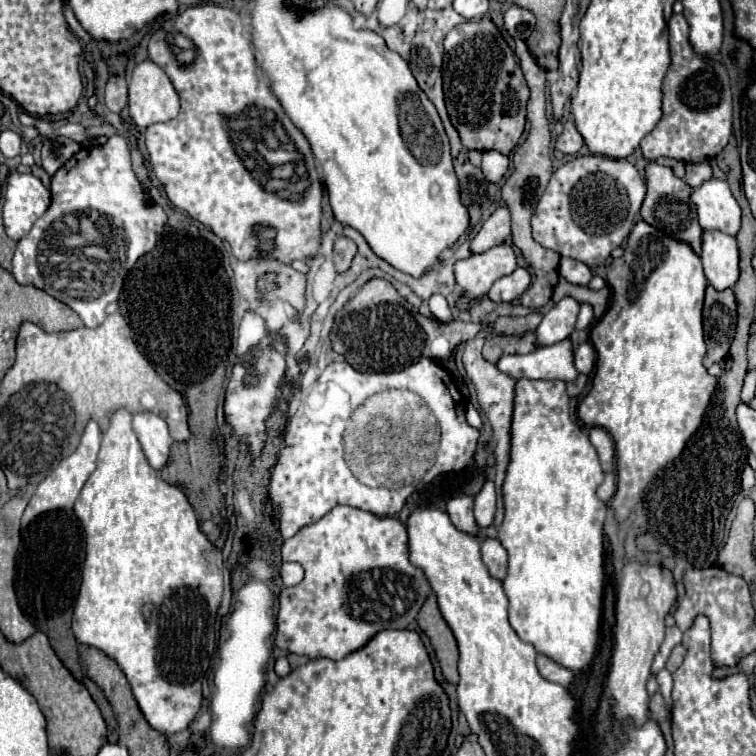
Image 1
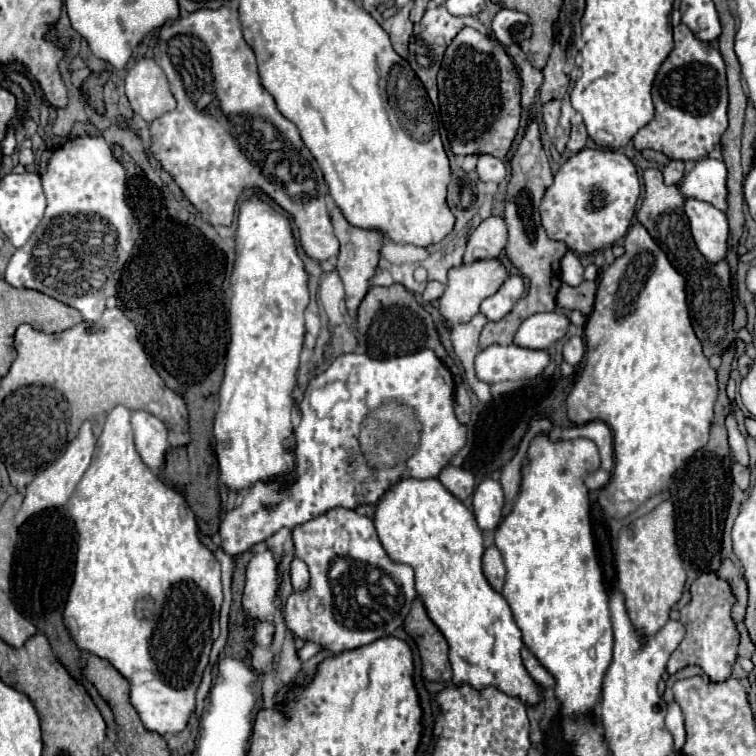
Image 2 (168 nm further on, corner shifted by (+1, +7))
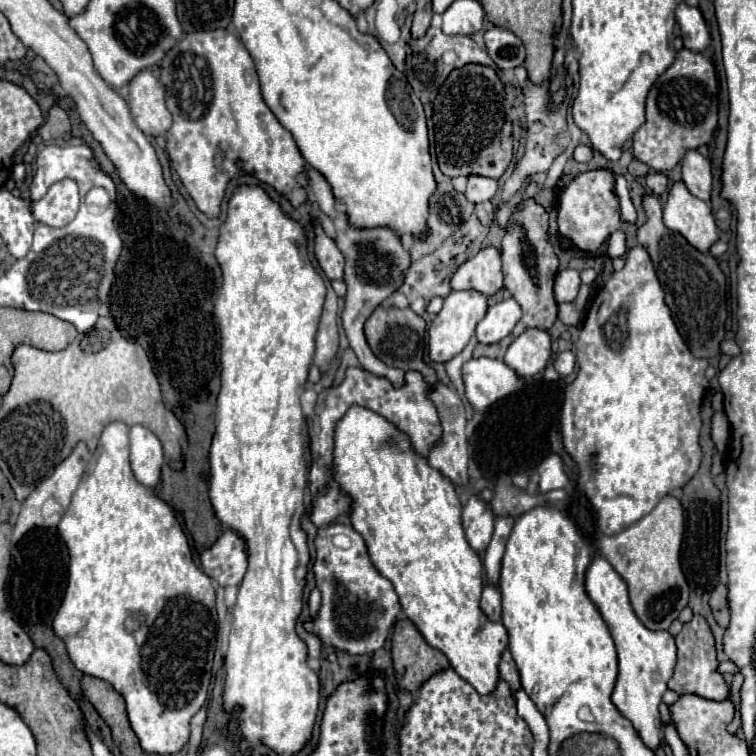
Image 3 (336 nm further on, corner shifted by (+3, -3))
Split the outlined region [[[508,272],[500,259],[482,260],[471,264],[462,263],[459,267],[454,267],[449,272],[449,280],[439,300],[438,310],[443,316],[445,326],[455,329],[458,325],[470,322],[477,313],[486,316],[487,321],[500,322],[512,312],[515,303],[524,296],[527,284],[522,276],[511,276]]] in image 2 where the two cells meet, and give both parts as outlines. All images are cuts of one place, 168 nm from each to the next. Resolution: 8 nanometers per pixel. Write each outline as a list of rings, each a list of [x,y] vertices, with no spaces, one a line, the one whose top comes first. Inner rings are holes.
[[[500,259],[482,260],[471,264],[462,263],[459,267],[454,267],[449,272],[449,280],[439,300],[438,310],[443,316],[445,326],[455,329],[458,325],[470,322],[477,313],[480,313],[482,302],[494,296],[499,287],[503,285],[505,279],[508,278],[508,272],[504,262]]]
[[[508,275],[503,285],[494,296],[482,302],[480,314],[486,316],[487,321],[500,322],[507,314],[513,311],[515,303],[522,299],[527,284],[520,275]]]

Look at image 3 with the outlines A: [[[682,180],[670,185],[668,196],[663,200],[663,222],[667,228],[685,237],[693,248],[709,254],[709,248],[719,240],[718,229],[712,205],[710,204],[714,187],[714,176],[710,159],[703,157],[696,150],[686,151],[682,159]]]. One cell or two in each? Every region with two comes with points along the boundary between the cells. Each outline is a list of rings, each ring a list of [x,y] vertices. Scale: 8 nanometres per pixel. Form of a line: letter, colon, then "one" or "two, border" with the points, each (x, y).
A: two, border (681, 181), (693, 195), (709, 203)

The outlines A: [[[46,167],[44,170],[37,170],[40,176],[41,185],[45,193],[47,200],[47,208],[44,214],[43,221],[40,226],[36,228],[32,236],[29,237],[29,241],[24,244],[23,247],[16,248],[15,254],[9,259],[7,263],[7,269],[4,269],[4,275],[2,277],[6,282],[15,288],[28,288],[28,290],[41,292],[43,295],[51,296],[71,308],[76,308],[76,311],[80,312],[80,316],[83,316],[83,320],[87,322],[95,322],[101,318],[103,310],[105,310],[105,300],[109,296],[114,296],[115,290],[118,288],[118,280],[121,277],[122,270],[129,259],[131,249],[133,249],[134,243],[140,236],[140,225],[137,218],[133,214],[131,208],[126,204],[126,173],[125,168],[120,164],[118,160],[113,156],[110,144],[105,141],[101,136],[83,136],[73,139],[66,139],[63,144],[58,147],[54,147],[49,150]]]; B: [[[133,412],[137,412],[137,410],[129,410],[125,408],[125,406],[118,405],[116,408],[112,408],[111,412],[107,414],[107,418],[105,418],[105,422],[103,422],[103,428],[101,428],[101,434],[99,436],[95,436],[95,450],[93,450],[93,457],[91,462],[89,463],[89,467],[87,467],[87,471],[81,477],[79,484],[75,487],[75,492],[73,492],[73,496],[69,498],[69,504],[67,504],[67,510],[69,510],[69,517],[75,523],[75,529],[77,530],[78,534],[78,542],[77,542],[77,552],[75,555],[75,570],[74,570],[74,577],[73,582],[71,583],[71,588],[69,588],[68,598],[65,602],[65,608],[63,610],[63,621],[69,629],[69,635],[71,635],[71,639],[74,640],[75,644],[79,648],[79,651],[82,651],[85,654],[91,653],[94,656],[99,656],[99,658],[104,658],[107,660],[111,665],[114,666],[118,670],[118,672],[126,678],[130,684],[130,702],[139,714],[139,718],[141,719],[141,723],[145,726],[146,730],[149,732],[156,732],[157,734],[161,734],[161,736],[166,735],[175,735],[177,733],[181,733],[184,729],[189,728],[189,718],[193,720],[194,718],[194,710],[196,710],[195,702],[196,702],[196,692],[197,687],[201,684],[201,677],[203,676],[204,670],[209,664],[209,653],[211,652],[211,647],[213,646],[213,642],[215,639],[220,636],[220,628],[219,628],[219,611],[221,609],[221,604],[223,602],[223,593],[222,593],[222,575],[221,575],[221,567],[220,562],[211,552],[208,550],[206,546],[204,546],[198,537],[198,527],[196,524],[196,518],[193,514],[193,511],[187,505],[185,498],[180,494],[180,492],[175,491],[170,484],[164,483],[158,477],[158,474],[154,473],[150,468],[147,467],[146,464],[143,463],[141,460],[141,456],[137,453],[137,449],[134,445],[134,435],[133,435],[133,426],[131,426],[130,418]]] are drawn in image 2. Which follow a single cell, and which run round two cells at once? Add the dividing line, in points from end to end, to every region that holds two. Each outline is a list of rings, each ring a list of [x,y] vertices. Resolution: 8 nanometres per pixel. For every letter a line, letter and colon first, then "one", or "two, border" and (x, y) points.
A: one
B: one

